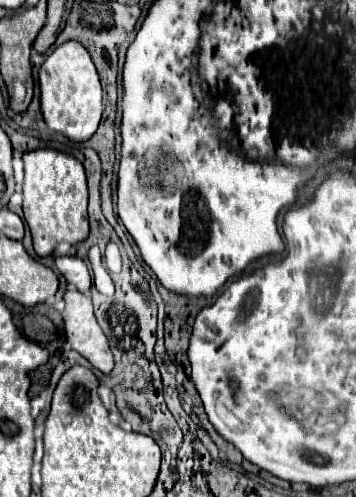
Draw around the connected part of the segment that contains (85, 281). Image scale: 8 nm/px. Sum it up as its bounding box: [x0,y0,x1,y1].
[55,257,91,293]

